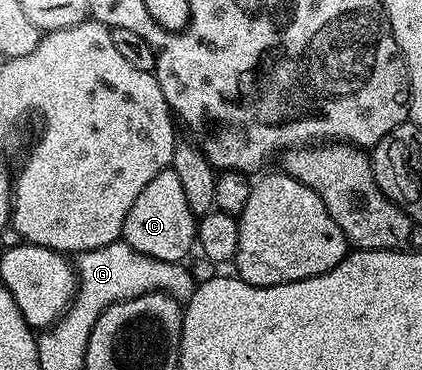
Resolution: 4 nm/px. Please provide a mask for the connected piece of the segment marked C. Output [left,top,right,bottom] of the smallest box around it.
[122,168,196,262]

